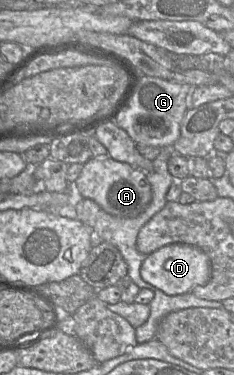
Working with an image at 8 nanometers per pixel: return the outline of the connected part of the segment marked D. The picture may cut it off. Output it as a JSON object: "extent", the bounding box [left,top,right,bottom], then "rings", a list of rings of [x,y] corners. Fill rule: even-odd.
{"extent":[140,243,211,295],"rings":[[[173,243],[148,254],[141,265],[140,274],[146,282],[164,293],[178,295],[191,292],[195,286],[206,285],[211,278],[211,263],[202,249],[190,244]]]}

